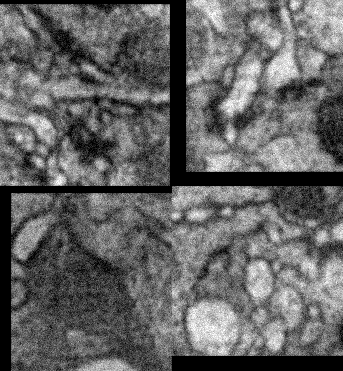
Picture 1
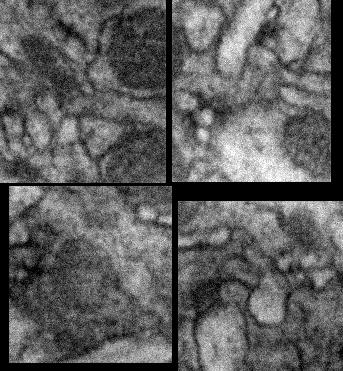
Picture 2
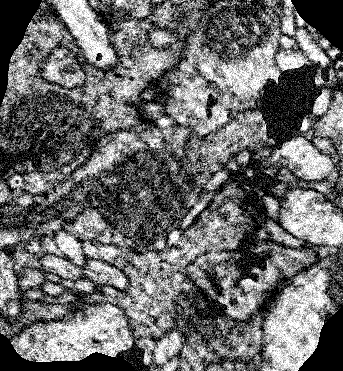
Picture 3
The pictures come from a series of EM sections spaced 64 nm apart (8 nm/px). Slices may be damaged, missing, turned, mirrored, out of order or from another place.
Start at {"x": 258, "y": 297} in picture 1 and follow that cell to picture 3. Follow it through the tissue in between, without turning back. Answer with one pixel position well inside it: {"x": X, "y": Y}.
{"x": 298, "y": 154}

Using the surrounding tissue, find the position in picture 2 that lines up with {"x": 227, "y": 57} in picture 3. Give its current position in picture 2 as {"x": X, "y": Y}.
{"x": 279, "y": 151}

